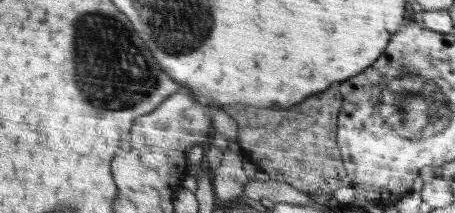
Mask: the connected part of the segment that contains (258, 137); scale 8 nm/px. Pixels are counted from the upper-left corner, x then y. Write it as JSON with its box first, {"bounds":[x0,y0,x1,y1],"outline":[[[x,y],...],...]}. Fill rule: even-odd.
{"bounds":[224,84,352,193],"outline":[[[337,84],[286,111],[240,105],[226,105],[224,111],[237,123],[237,143],[242,151],[248,151],[250,159],[259,158],[255,167],[260,171],[296,189],[317,193],[334,192],[339,187],[350,185],[352,181],[344,171],[345,164],[337,146],[337,117],[342,100]]]}

